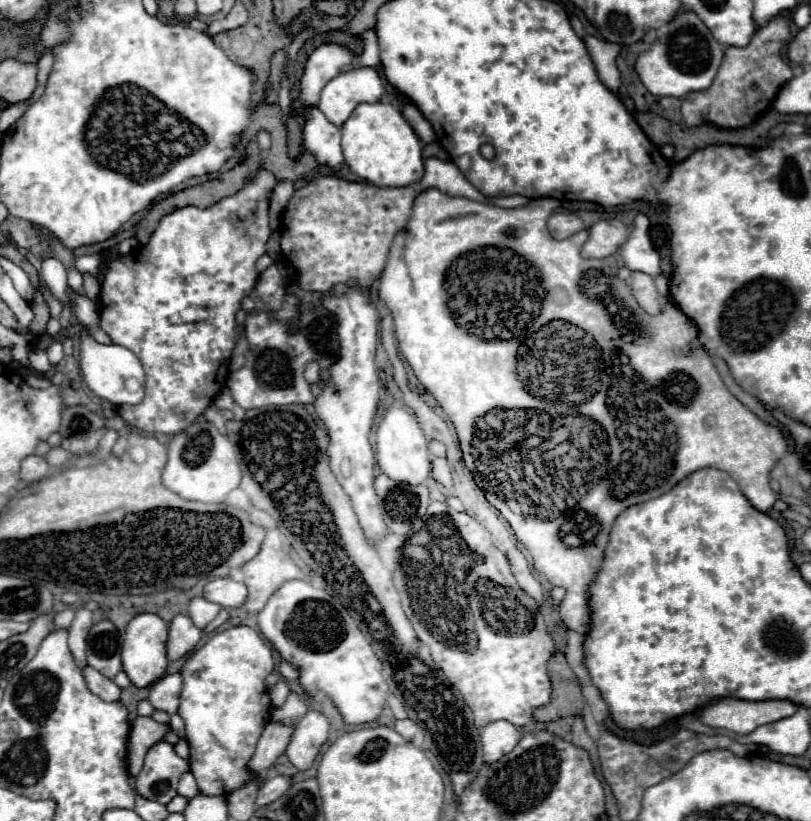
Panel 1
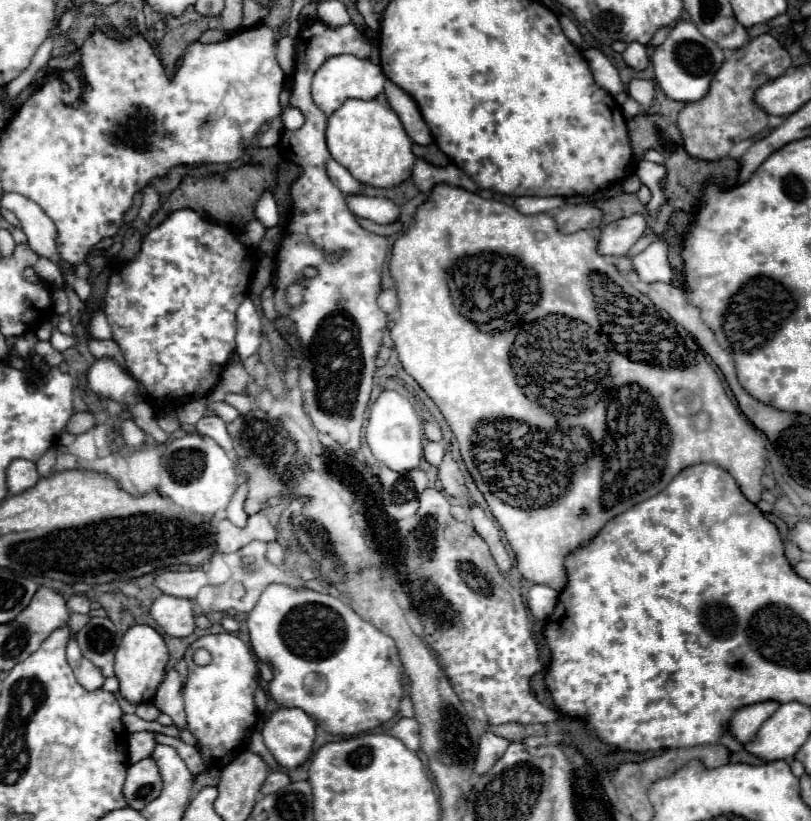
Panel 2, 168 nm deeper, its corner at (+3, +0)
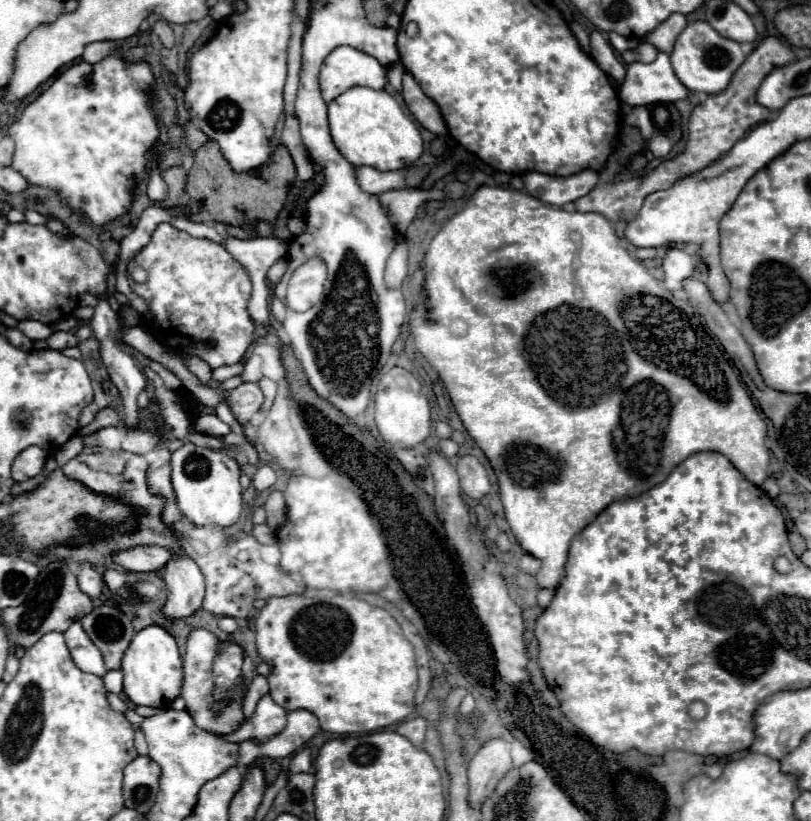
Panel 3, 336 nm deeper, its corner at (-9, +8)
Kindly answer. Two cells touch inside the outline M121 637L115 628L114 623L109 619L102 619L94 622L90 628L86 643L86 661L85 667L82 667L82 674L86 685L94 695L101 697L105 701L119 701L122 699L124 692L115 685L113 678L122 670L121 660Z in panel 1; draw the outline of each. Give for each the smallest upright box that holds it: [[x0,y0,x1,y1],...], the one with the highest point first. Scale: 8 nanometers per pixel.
[[86,619,122,679],[82,664,124,702]]

